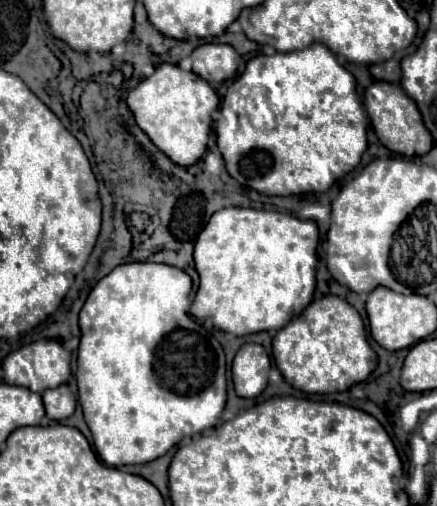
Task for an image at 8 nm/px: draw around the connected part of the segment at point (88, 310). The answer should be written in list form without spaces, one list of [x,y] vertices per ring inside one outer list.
[[[130,262],[116,266],[108,276],[104,276],[88,294],[82,310],[80,310],[80,348],[77,354],[76,382],[78,385],[78,403],[84,410],[84,420],[92,432],[94,449],[106,466],[124,466],[124,464],[146,464],[160,456],[164,456],[172,446],[176,446],[184,436],[200,434],[208,428],[214,428],[222,416],[226,404],[226,362],[220,350],[220,356],[214,352],[212,342],[204,340],[204,330],[198,326],[190,314],[190,296],[192,280],[184,270],[174,266],[156,262]]]

